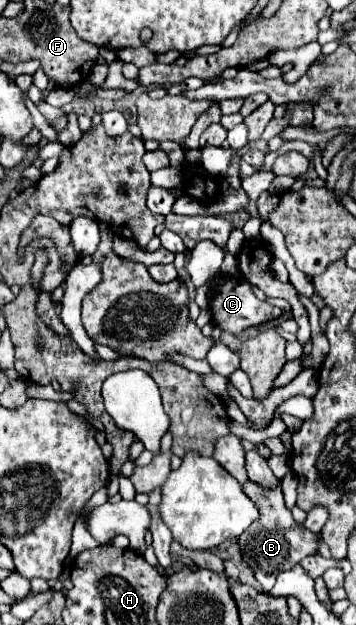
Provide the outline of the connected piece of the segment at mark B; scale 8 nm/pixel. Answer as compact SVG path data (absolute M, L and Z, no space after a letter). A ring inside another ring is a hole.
M248 481L244 485L244 493L260 509L260 517L236 541L240 545L240 553L242 553L244 561L254 571L254 575L256 575L258 583L262 585L262 589L270 591L272 585L276 583L276 577L284 569L290 569L292 565L300 563L308 553L318 551L316 535L312 531L308 531L304 525L300 525L292 519L290 509L286 509L286 505L284 505L284 497L282 497L280 487L278 489L264 489L264 487Z

